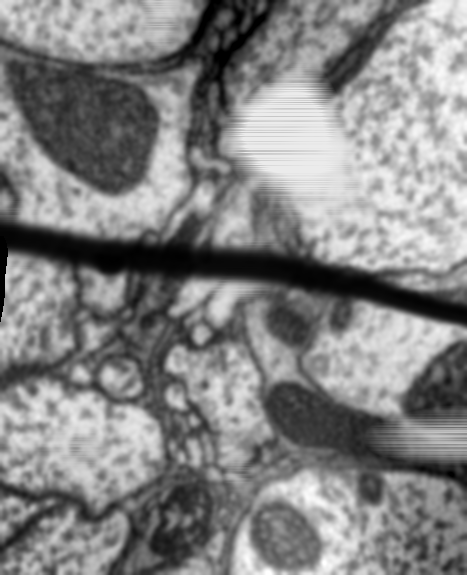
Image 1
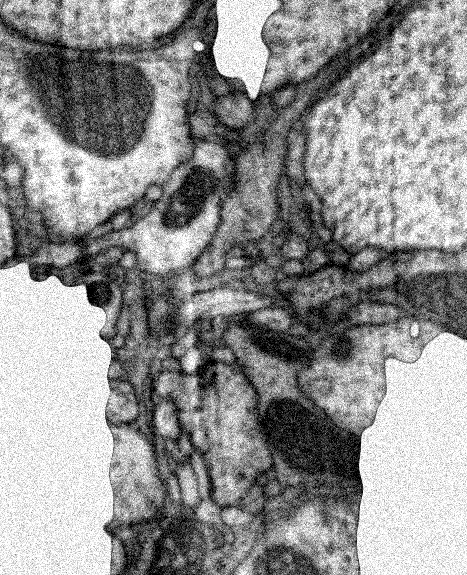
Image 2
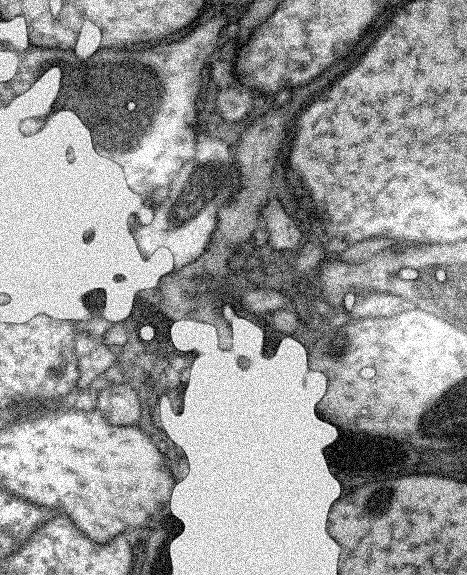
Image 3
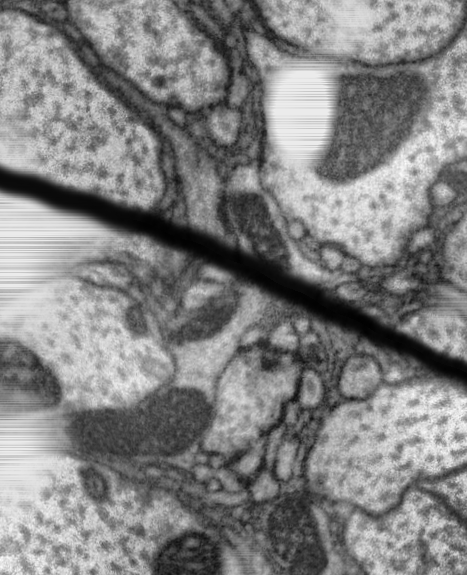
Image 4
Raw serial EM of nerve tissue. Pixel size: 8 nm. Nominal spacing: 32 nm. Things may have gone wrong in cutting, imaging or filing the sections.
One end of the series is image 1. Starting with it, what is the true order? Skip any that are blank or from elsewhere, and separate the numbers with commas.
1, 2, 4, 3

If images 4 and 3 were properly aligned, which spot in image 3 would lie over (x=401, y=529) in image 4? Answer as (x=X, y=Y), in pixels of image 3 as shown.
(x=75, y=554)

